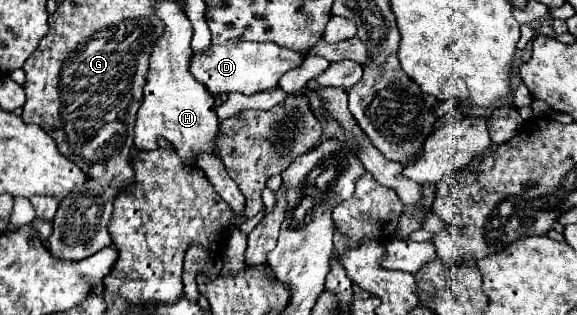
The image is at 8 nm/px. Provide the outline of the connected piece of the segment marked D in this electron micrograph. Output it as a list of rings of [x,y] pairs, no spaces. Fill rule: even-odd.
[[[238,42],[230,46],[210,46],[210,50],[202,56],[192,56],[190,74],[200,80],[212,96],[222,92],[242,92],[242,94],[258,94],[278,86],[278,80],[288,70],[300,68],[304,56],[290,48],[278,46],[274,42]]]

